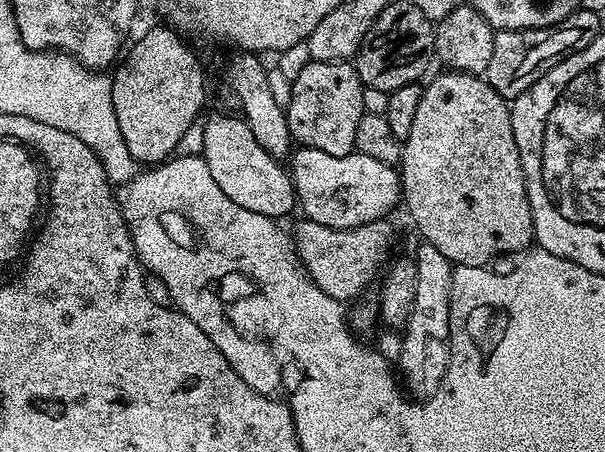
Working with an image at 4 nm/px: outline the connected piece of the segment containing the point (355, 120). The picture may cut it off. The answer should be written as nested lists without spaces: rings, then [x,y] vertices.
[[[306,60],[306,65],[292,78],[291,103],[287,106],[289,136],[298,146],[327,151],[342,157],[355,150],[355,130],[366,113],[363,91],[356,64],[349,61]]]

